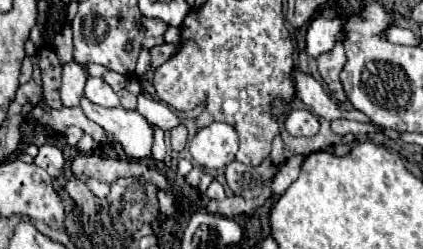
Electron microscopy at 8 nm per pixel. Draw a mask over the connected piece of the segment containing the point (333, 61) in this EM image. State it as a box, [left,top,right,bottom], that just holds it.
[317,43,347,103]

